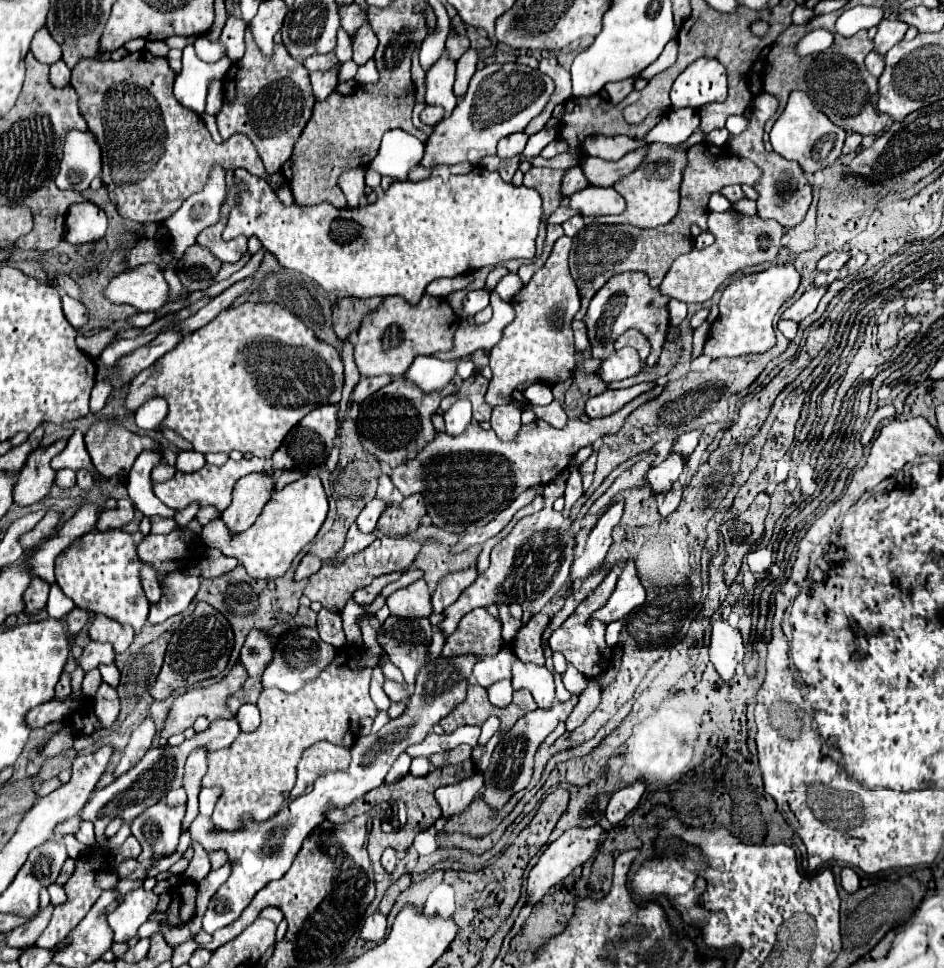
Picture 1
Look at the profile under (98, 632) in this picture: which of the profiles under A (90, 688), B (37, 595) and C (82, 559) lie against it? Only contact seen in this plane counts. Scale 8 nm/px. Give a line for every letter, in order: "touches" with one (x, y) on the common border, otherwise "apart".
A: apart
B: apart
C: touches (117, 621)

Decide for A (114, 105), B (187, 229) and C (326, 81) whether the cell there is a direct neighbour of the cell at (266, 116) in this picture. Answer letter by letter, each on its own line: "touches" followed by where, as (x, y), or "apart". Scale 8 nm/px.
A: touches (233, 134)
B: apart
C: touches (310, 86)

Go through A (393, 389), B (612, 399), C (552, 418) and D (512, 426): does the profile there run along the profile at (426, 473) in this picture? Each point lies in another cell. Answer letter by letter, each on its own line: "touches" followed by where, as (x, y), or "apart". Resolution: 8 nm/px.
A: touches (415, 454)
B: touches (625, 404)
C: touches (552, 425)
D: touches (504, 439)

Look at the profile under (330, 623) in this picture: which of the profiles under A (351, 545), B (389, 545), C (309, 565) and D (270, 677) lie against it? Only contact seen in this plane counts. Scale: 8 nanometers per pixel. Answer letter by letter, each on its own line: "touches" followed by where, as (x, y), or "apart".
A: apart
B: touches (331, 611)
C: apart
D: touches (324, 639)

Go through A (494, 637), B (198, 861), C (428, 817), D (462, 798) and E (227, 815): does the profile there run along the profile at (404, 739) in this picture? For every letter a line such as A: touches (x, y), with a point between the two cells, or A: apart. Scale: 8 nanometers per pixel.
A: touches (460, 655)
B: touches (201, 844)
C: touches (351, 802)
D: apart
E: touches (253, 820)

